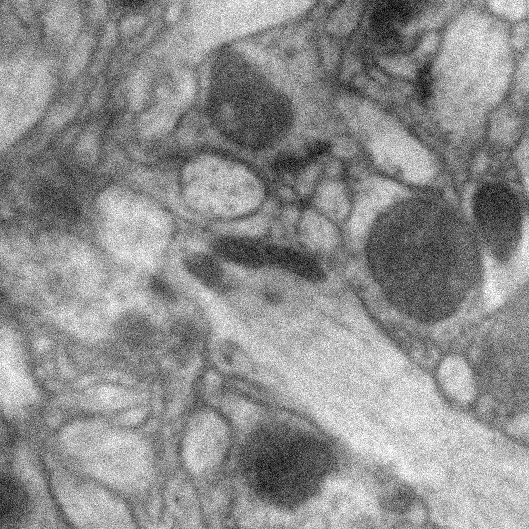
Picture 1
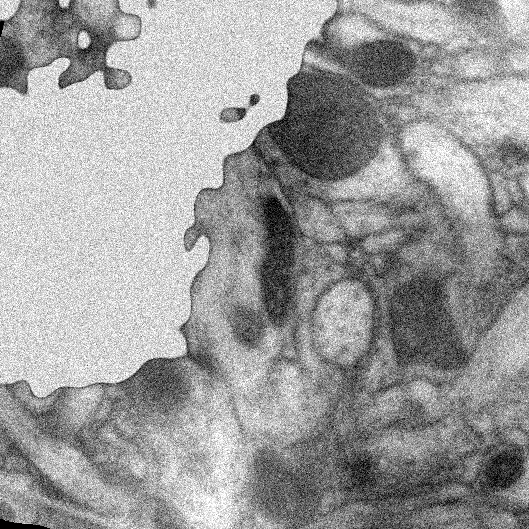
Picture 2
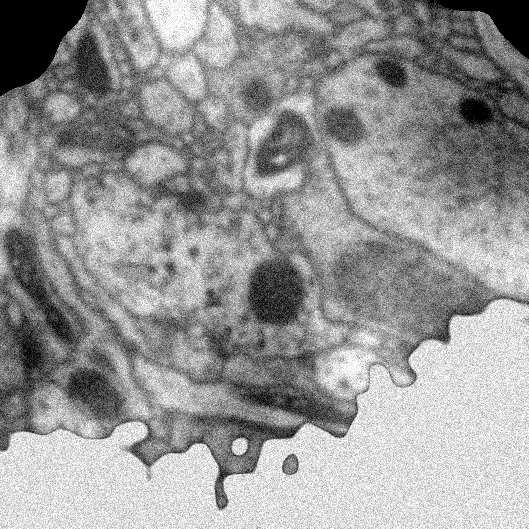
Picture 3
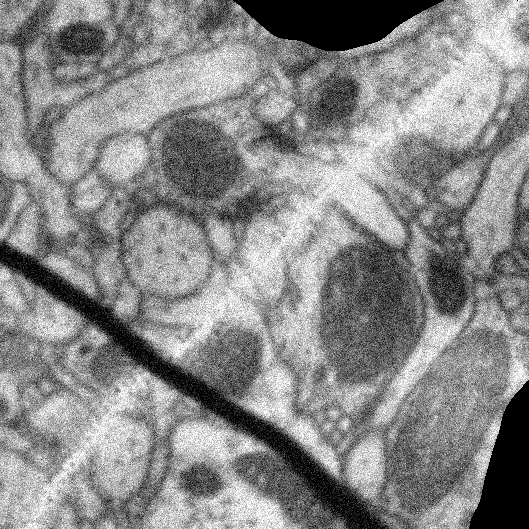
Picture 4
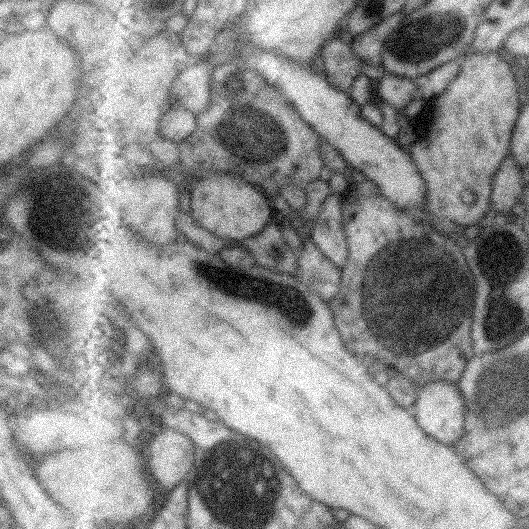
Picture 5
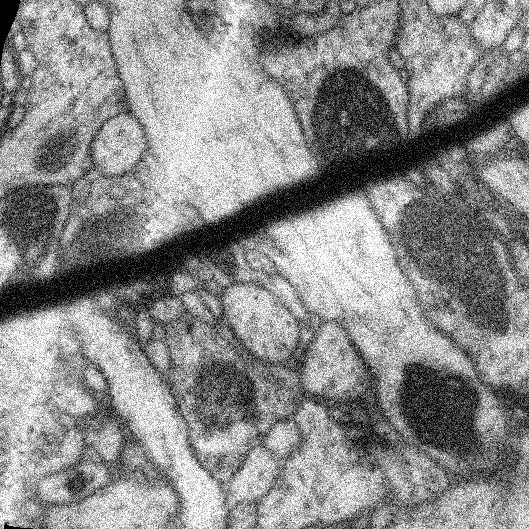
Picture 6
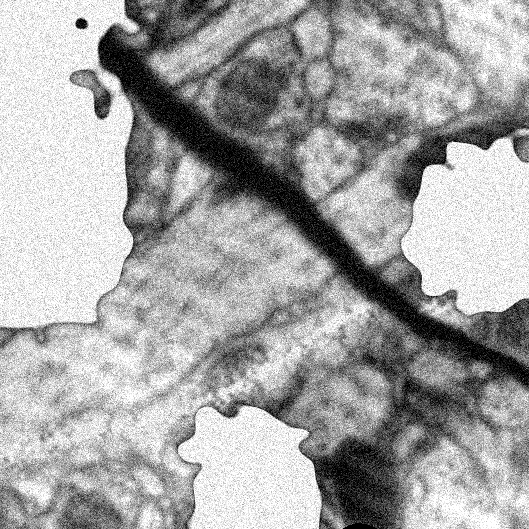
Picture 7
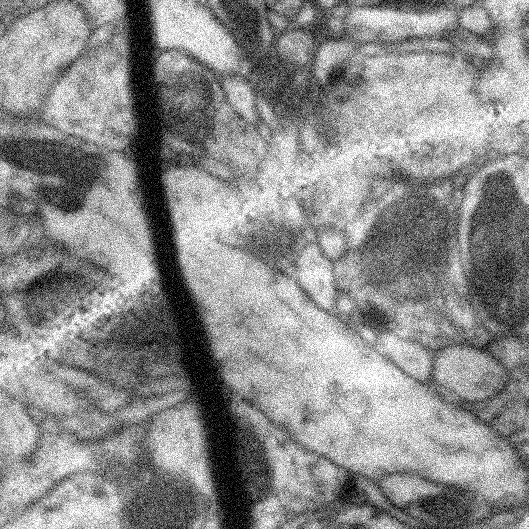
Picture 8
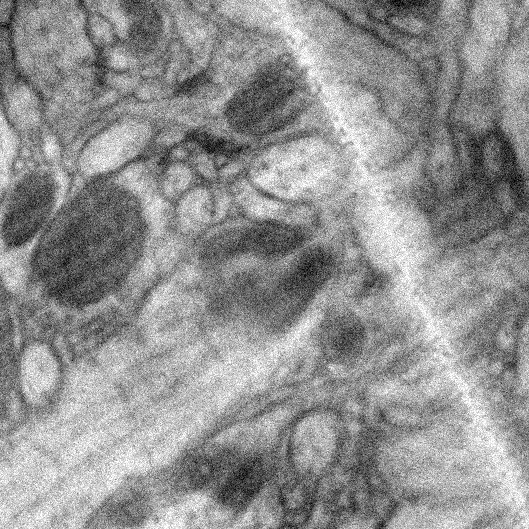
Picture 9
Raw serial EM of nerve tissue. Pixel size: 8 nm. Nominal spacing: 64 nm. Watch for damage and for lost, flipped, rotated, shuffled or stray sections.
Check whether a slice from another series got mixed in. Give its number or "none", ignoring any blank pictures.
3

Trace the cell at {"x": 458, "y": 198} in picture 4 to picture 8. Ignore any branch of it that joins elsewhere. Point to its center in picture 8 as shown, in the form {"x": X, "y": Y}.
{"x": 508, "y": 142}

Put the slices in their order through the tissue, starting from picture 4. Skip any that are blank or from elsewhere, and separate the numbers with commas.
4, 9, 1, 2, 5, 6, 7, 8

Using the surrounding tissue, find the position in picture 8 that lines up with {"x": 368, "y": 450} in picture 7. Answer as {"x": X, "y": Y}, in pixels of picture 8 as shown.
{"x": 164, "y": 490}

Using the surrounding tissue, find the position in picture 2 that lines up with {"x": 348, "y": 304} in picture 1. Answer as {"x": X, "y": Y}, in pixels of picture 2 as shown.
{"x": 255, "y": 165}

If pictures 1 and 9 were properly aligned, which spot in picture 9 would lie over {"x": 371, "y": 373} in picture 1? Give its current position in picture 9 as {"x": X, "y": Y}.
{"x": 140, "y": 376}

